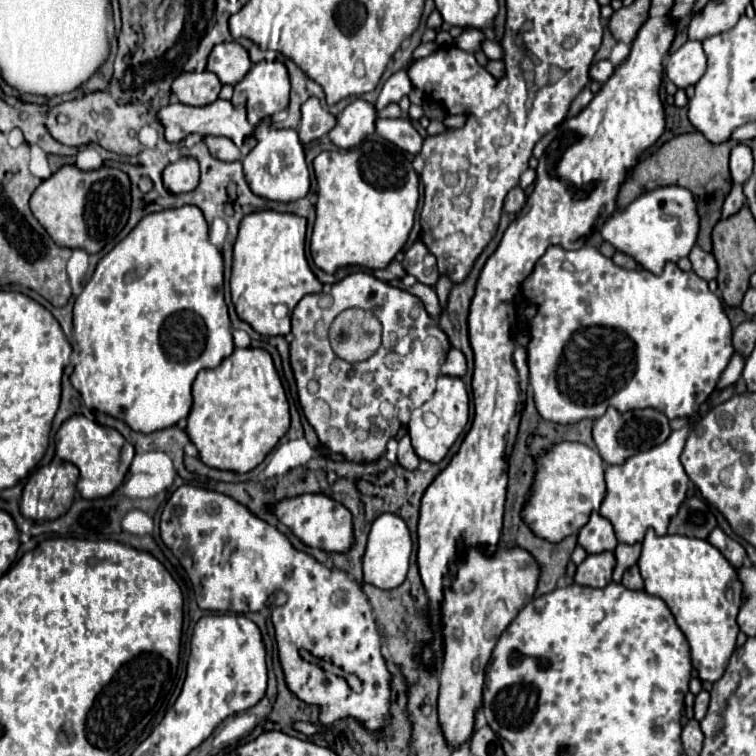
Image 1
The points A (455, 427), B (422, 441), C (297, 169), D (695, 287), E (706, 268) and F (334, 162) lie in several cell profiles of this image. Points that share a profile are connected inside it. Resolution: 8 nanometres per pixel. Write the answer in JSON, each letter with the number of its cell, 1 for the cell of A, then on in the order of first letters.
{"A":1,"B":1,"C":2,"D":3,"E":4,"F":5}

